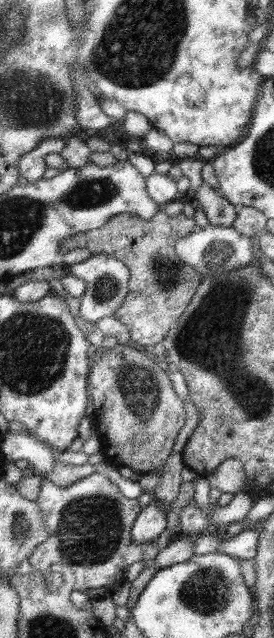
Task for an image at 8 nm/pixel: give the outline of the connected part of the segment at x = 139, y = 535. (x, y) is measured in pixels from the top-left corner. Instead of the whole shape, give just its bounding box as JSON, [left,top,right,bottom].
[129,502,165,544]

